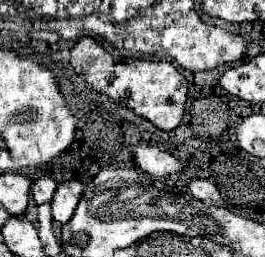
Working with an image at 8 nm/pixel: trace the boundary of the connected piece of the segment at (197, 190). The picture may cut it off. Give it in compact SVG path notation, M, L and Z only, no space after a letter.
M192 180L188 188L190 188L194 198L198 198L198 200L202 200L206 204L218 204L218 200L220 200L218 188L208 180Z

